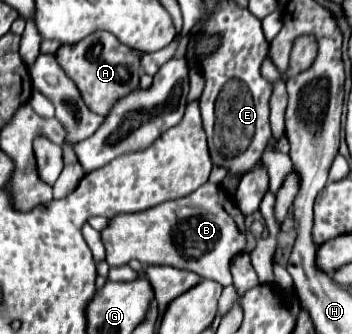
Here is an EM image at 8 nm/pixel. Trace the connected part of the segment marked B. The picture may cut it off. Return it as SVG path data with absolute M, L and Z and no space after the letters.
M206 183L188 197L166 201L142 213L114 217L102 231L102 241L106 247L106 263L110 267L138 259L142 265L172 265L188 269L226 287L232 285L230 261L246 247L246 227L244 215L222 185Z

